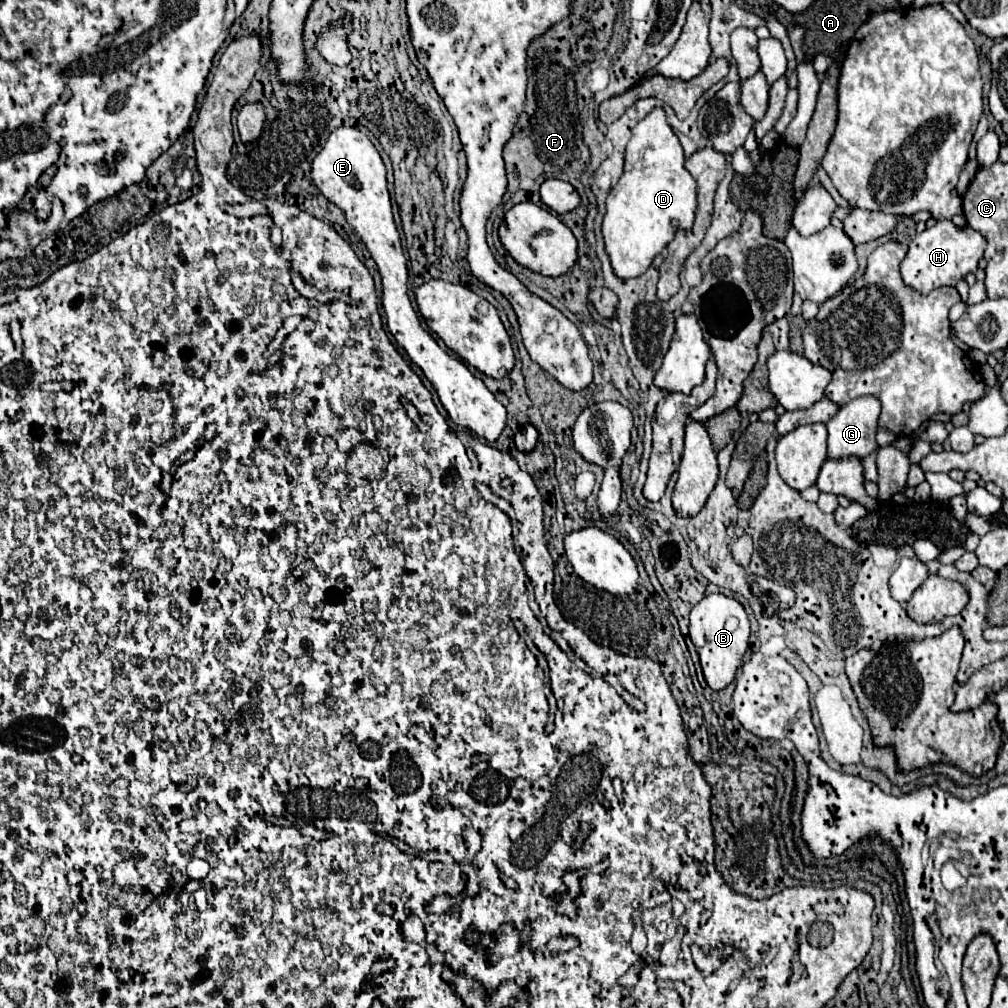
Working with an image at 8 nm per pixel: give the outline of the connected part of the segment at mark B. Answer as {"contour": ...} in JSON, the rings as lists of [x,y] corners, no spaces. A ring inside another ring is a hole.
{"contour":[[[721,593],[717,595],[705,595],[693,609],[691,609],[691,621],[689,621],[689,637],[697,649],[703,675],[707,685],[713,691],[725,689],[733,677],[735,671],[741,665],[743,653],[747,651],[749,641],[749,619],[743,609],[743,605],[737,599],[725,597]]]}

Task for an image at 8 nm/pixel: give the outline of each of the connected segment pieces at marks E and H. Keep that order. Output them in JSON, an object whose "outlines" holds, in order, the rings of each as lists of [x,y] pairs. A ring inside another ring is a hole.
{"outlines":[[[[351,127],[335,129],[329,135],[323,149],[313,159],[311,177],[317,189],[345,213],[347,223],[363,239],[371,257],[375,259],[383,281],[381,303],[385,309],[387,327],[395,337],[395,341],[407,351],[409,359],[415,365],[419,365],[425,377],[433,383],[439,395],[439,401],[447,409],[449,417],[457,425],[471,429],[479,437],[487,441],[495,441],[505,427],[505,415],[507,415],[505,407],[493,397],[493,393],[485,387],[481,379],[477,379],[459,359],[451,357],[445,349],[437,345],[437,341],[421,327],[421,321],[407,297],[407,261],[403,255],[399,231],[393,223],[391,199],[389,199],[387,179],[385,179],[385,165],[377,149],[369,141],[369,137]]],[[[937,221],[909,243],[907,255],[901,261],[901,277],[907,287],[915,289],[921,295],[927,295],[939,287],[955,287],[969,273],[977,271],[977,263],[983,257],[985,243],[985,235],[971,229],[969,225],[955,227],[953,221]]]]}

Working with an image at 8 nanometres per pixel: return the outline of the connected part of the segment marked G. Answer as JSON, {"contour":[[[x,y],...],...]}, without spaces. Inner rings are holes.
{"contour":[[[871,395],[857,397],[839,407],[837,415],[827,423],[827,459],[847,459],[847,457],[865,457],[877,449],[877,417],[879,417],[879,401]]]}

